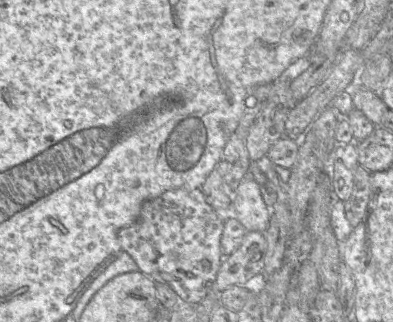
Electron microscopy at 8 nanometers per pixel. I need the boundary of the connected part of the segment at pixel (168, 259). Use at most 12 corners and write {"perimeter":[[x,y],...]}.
{"perimeter":[[201,189],[145,201],[121,251],[197,305],[224,259]]}

